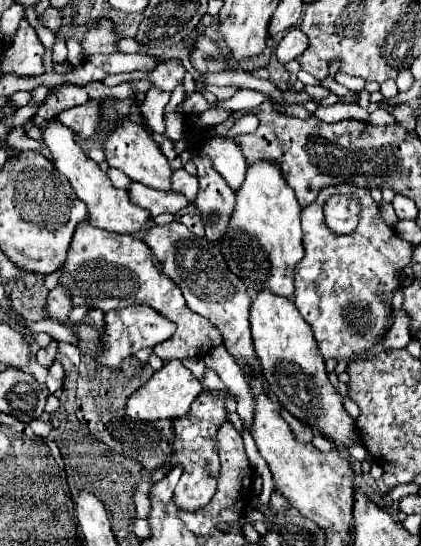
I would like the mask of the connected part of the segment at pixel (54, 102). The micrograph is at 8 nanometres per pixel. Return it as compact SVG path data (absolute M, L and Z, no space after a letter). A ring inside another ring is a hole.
M65 84L61 86L55 94L49 94L45 104L39 108L39 112L33 116L33 124L37 128L45 128L49 120L53 120L59 112L69 110L73 106L85 104L89 100L87 92L83 86L75 86L75 84Z

